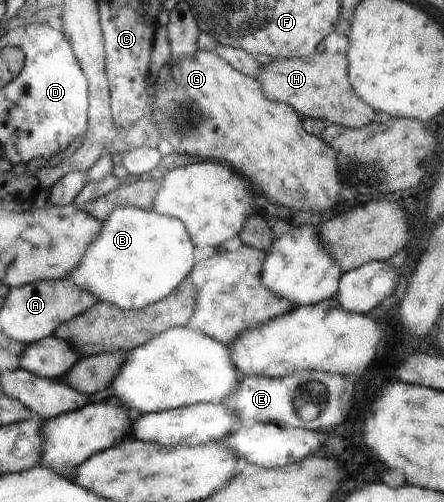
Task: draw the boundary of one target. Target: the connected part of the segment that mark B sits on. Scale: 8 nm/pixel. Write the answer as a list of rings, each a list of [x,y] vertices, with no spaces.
[[[117,207],[101,224],[88,256],[84,256],[84,264],[70,276],[78,288],[92,292],[99,302],[139,311],[171,295],[194,264],[194,240],[187,226],[175,217],[135,207]]]

